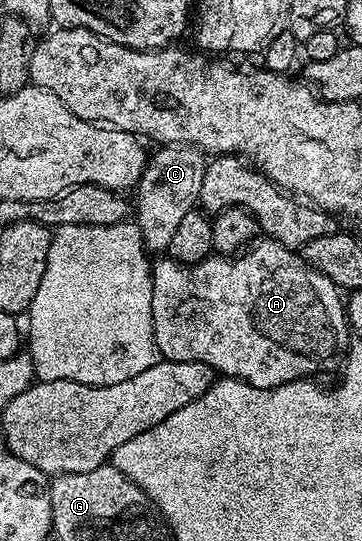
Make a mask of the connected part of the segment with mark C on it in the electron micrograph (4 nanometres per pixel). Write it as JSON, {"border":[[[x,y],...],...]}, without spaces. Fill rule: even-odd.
{"border":[[[164,145],[156,149],[156,152],[151,152],[142,177],[134,188],[134,222],[149,252],[167,252],[182,217],[186,217],[186,213],[197,206],[205,166],[205,152],[195,145]]]}

